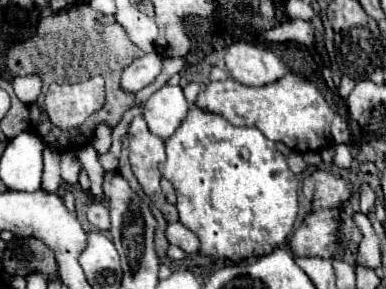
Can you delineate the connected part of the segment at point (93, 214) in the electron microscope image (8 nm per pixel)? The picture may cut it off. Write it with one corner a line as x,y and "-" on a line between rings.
93,203
93,205
87,207
87,219
99,231
107,231
109,229
109,211
101,203

